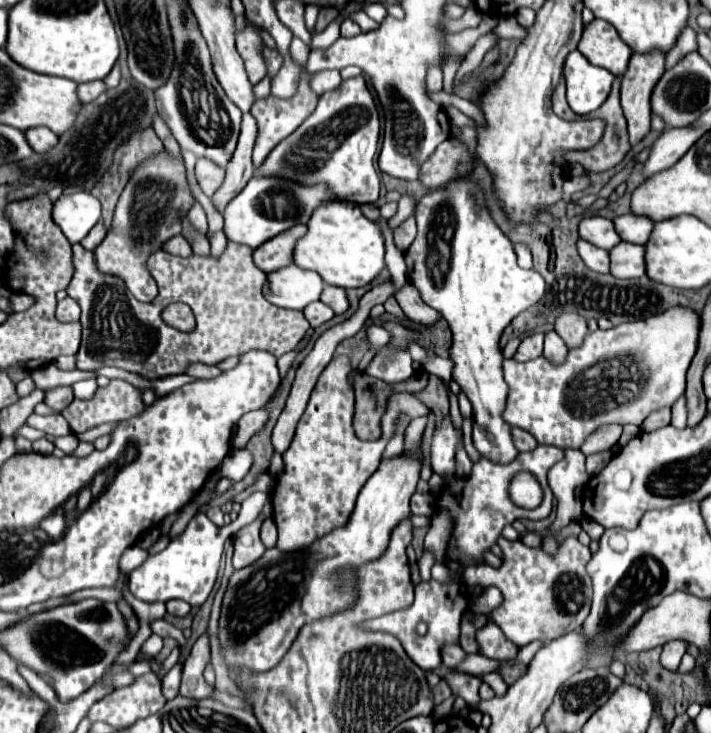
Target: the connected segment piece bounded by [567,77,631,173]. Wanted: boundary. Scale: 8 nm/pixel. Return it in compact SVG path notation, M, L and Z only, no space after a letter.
M615 77L611 97L607 97L607 101L595 113L589 113L589 119L599 117L607 121L603 139L589 151L569 151L567 153L567 159L581 163L587 173L599 173L599 171L613 169L615 165L623 161L623 157L631 149L629 137L627 137L625 115L619 103L619 85L621 85L621 77Z

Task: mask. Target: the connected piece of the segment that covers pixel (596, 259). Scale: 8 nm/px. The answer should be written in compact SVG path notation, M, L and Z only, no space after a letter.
M583 239L577 241L579 257L585 261L585 265L597 273L609 273L609 255L605 249L599 249Z

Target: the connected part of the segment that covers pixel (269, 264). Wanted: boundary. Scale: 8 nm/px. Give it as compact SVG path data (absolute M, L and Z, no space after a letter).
M295 225L295 229L287 229L287 233L279 233L271 241L265 241L253 251L253 261L265 273L275 271L279 267L291 265L293 261L293 247L297 239L307 231L305 225Z

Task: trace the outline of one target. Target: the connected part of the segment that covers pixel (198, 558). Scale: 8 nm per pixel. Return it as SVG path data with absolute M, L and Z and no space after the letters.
M253 493L249 499L245 499L241 503L239 517L233 523L223 527L215 525L205 513L197 513L189 521L187 529L177 539L173 539L161 553L149 555L143 561L143 565L139 565L139 569L131 571L131 575L129 575L131 595L141 599L141 601L147 601L147 603L153 603L153 601L163 601L165 603L169 599L183 599L191 607L203 605L205 599L209 597L209 593L213 591L215 581L217 581L219 561L221 561L221 555L223 555L224 543L232 536L230 530L231 533L235 533L241 527L253 523L259 517L265 503L267 503L267 493Z

